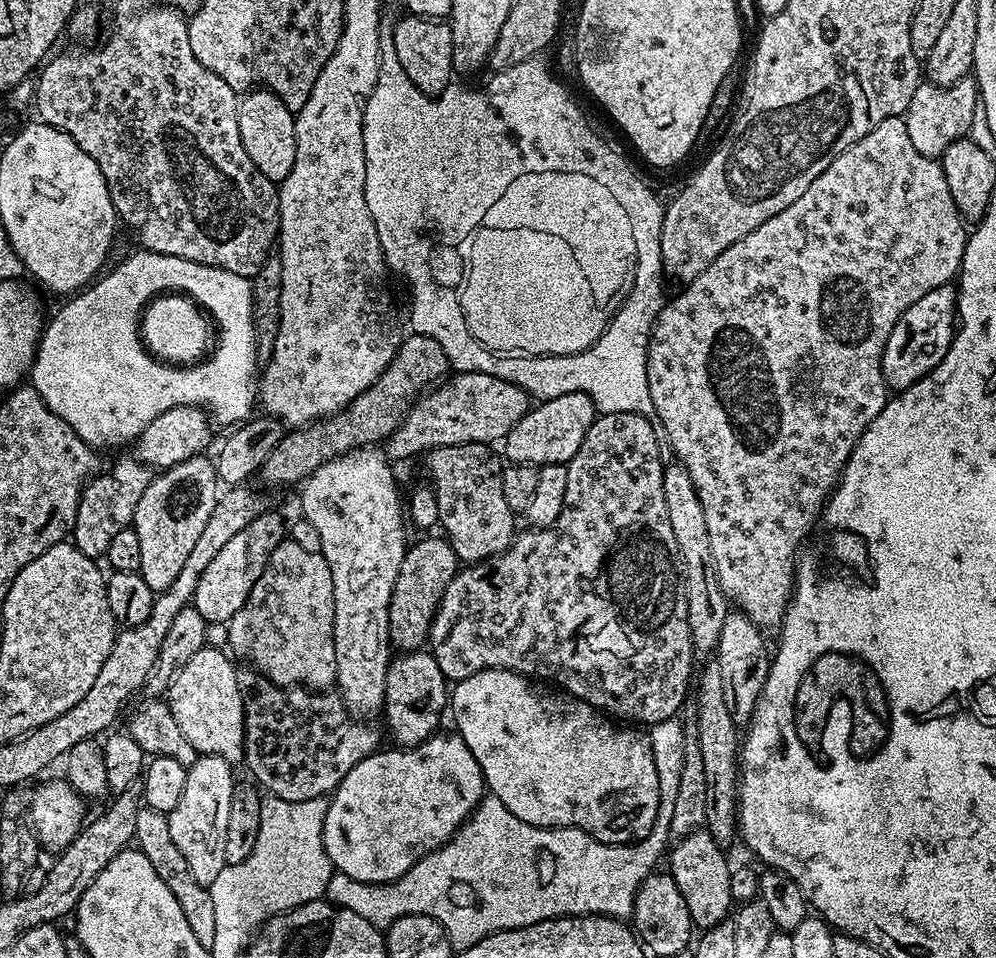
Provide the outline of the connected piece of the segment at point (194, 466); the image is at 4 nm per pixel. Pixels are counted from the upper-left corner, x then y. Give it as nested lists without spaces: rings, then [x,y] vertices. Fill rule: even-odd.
[[[193,454],[187,458],[181,459],[180,463],[173,464],[171,468],[165,468],[148,485],[143,485],[136,513],[132,519],[132,524],[138,534],[138,550],[142,553],[142,562],[140,563],[140,577],[150,586],[153,593],[164,592],[174,578],[178,578],[178,573],[182,571],[182,565],[186,563],[186,557],[190,550],[194,550],[194,542],[202,535],[202,529],[205,528],[214,506],[218,502],[216,488],[218,481],[216,479],[216,465],[211,459],[208,460],[204,454]]]

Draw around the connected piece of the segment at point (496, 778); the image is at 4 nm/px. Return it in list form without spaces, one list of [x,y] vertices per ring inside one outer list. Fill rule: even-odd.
[[[488,668],[465,680],[455,681],[451,689],[450,712],[452,710],[452,720],[456,723],[453,724],[455,731],[459,732],[466,746],[470,746],[470,754],[474,754],[478,762],[487,791],[500,800],[502,806],[510,810],[510,814],[539,828],[580,828],[604,844],[627,844],[643,837],[652,829],[655,811],[658,808],[658,774],[655,773],[654,754],[651,752],[649,737],[635,727],[617,726],[610,722],[607,715],[598,714],[597,709],[592,708],[585,700],[575,699],[568,694],[551,696],[548,692],[539,692],[538,689],[532,688],[532,684],[533,681],[529,677],[519,676],[516,672],[501,672],[498,668]]]

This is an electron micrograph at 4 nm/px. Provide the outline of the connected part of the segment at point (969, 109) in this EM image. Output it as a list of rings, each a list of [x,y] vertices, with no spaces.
[[[971,75],[963,76],[952,84],[921,82],[914,90],[914,98],[910,98],[910,106],[902,117],[906,122],[906,132],[910,134],[910,142],[914,142],[919,152],[927,156],[943,157],[953,141],[971,133],[974,110],[979,104],[980,87]]]

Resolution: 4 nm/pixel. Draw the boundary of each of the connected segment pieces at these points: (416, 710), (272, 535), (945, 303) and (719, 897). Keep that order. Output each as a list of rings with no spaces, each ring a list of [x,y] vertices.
[[[408,650],[389,661],[384,687],[383,712],[402,746],[415,746],[435,733],[440,712],[448,704],[448,682],[437,660],[426,650]]]
[[[264,512],[261,516],[259,513],[253,515],[250,523],[238,530],[238,534],[234,534],[234,538],[230,538],[230,542],[226,542],[218,554],[214,554],[210,566],[202,570],[202,578],[198,578],[198,590],[194,590],[192,595],[192,604],[208,625],[227,625],[228,620],[242,610],[250,590],[254,590],[254,582],[258,582],[258,578],[262,578],[262,570],[266,570],[270,554],[284,539],[286,520],[284,524],[283,518],[276,512]]]
[[[943,284],[930,290],[930,294],[922,294],[922,298],[918,298],[918,302],[914,302],[914,306],[910,306],[902,318],[898,318],[894,330],[890,330],[890,338],[880,359],[884,383],[889,389],[908,388],[942,362],[958,324],[957,295],[957,289],[952,284]]]
[[[690,832],[682,838],[685,838],[685,840],[680,841],[676,849],[672,852],[672,868],[670,867],[670,874],[674,878],[678,890],[682,890],[682,898],[686,898],[686,910],[690,910],[690,918],[692,919],[693,925],[697,929],[707,930],[715,927],[716,924],[725,923],[733,911],[734,901],[731,896],[731,871],[728,868],[725,849],[723,847],[720,849],[716,845],[716,840],[710,833]]]

